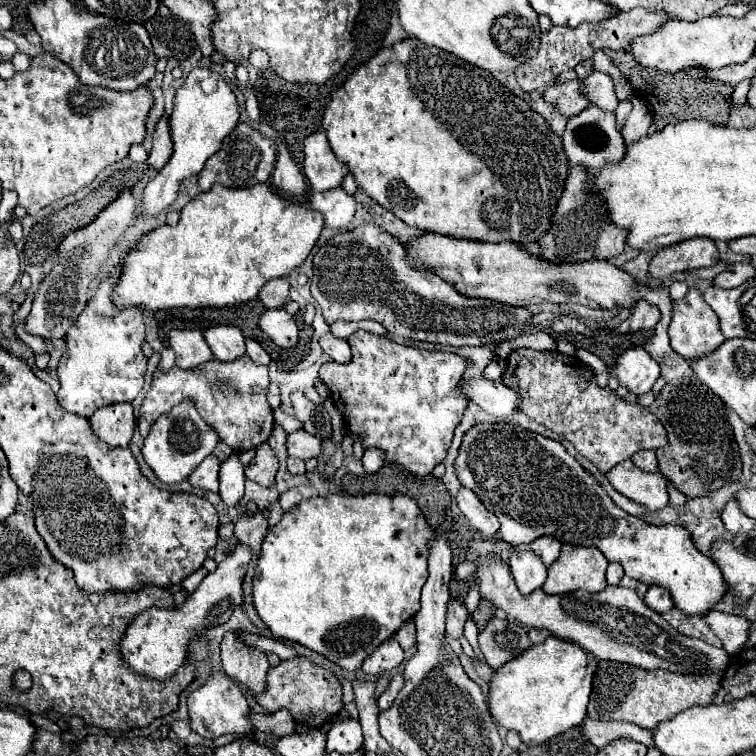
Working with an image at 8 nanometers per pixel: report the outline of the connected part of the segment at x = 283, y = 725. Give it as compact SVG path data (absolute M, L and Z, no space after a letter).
M284 708L276 710L274 714L254 714L252 712L250 720L258 732L270 732L276 736L288 736L296 732L296 722L292 720L290 712L286 712Z

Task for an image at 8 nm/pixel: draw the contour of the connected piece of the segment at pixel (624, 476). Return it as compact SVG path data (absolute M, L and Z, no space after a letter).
M624 460L616 464L606 478L610 484L630 500L646 506L648 510L662 510L668 504L668 492L666 492L666 478L656 472L648 474L632 464L632 460Z

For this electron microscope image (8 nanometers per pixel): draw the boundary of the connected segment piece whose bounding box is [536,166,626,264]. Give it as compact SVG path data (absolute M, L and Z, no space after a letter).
M574 166L566 178L564 192L560 196L560 204L556 206L556 212L552 216L548 232L536 244L540 246L540 258L548 262L584 262L584 260L610 260L624 250L626 232L618 226L614 226L608 216L606 208L600 204L596 196L590 196L584 192L588 172L580 166Z

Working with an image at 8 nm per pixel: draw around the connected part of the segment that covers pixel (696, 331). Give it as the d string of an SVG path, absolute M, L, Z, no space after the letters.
M690 286L684 298L672 302L672 322L668 326L668 336L670 336L670 346L682 356L682 358L700 358L718 348L726 338L720 332L718 326L718 316L716 312L702 300L702 292L696 286Z

